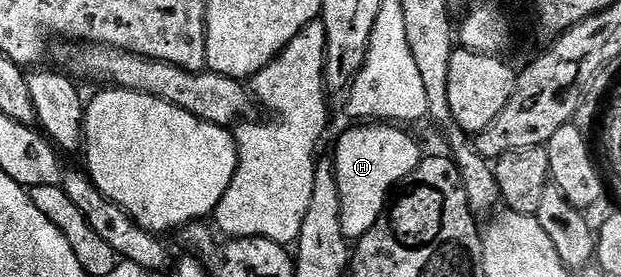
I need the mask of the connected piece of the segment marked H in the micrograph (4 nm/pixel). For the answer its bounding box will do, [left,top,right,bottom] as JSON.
[331,122,423,240]

